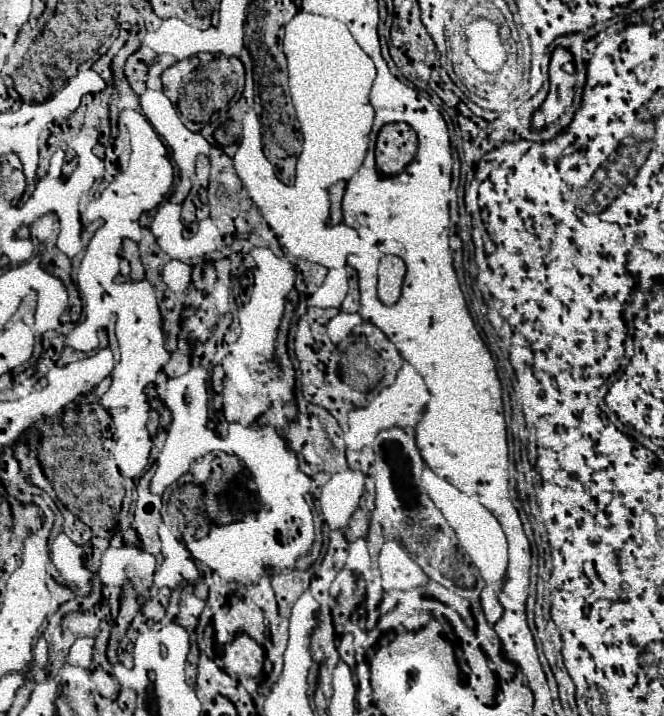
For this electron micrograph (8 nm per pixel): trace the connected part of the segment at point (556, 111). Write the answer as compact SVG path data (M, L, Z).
M563 48L555 50L555 54L551 58L551 68L549 68L551 88L543 100L543 112L545 112L547 126L557 122L559 116L573 104L575 78L563 70L563 66L567 62L571 62L571 54Z

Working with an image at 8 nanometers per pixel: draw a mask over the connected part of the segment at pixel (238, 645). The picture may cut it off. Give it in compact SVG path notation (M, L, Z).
M237 634L223 650L223 666L233 678L257 676L263 668L263 650L247 634Z

